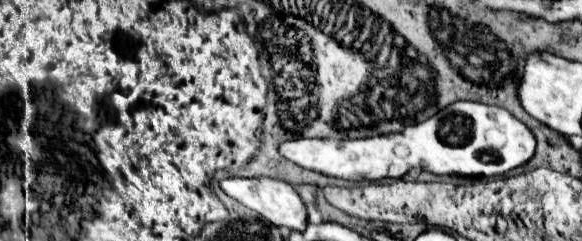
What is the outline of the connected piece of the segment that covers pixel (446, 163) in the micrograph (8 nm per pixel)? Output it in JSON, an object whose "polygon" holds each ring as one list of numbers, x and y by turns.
{"polygon":[[453,102,429,120,407,126,399,134,359,140,297,138,283,142,279,154,305,170,357,182,401,178,413,168,433,174,499,176,529,162,535,154,535,144,537,140,533,132,505,108,481,102]]}

